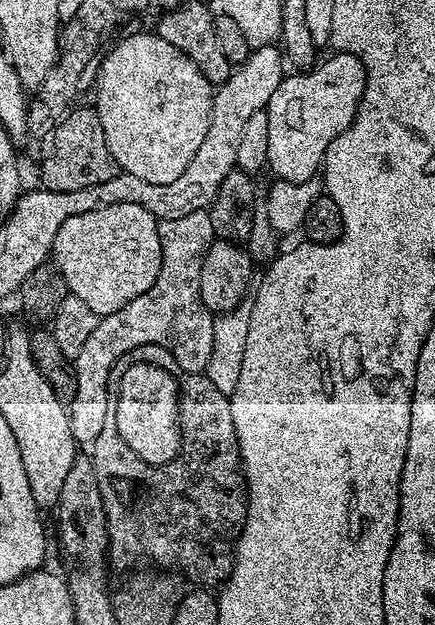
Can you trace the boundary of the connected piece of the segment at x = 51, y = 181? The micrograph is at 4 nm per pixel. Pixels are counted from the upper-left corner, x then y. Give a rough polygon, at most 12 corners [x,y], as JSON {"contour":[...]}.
{"contour":[[94,107],[55,125],[39,172],[49,192],[85,190],[117,171]]}

